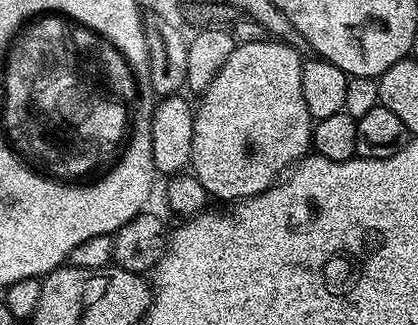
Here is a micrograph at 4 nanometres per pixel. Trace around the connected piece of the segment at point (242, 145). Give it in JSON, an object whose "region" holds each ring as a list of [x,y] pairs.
{"region":[[[266,38],[262,42],[246,42],[245,44],[236,44],[228,61],[220,67],[214,82],[199,97],[200,105],[197,103],[194,108],[194,130],[192,138],[192,163],[190,171],[193,176],[202,182],[204,189],[208,191],[209,197],[216,196],[220,202],[235,202],[238,200],[248,200],[252,196],[257,196],[259,192],[273,187],[277,183],[280,171],[291,169],[293,165],[309,155],[312,142],[312,125],[314,123],[310,110],[306,110],[306,98],[302,98],[302,58],[293,48],[282,43],[281,40]]]}

